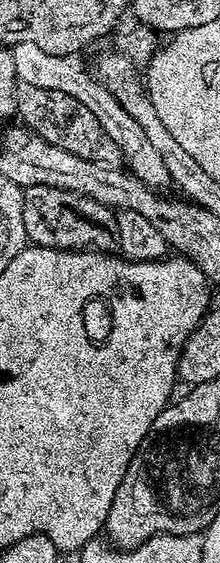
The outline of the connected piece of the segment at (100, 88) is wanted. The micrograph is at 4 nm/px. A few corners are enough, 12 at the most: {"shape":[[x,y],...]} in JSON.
{"shape":[[21,44],[23,84],[62,91],[96,116],[127,172],[152,190],[170,182],[146,131],[75,56]]}

